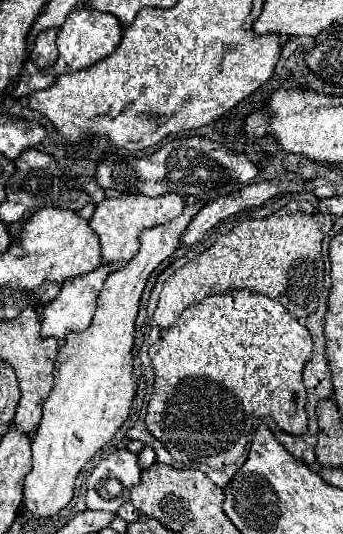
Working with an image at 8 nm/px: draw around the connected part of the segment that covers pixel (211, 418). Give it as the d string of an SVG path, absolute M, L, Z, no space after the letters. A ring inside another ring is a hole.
M251 293L209 295L197 305L187 307L173 327L161 331L161 339L149 349L155 365L155 389L147 405L145 425L175 461L185 465L205 463L213 469L235 463L243 455L245 439L257 417L273 417L291 435L303 435L307 431L307 393L301 371L311 357L313 341L305 325L283 305L277 307L275 303L265 295Z

